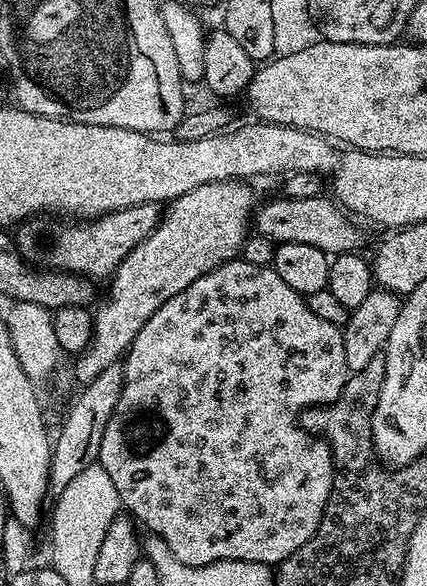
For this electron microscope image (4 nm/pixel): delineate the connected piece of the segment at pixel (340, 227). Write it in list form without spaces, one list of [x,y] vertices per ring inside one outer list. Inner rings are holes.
[[[321,195],[302,199],[278,197],[262,207],[260,204],[255,211],[256,234],[267,237],[275,245],[291,241],[299,241],[299,245],[315,245],[315,249],[323,249],[323,253],[330,257],[356,252],[361,235],[352,223],[354,220],[332,198],[325,198]]]

